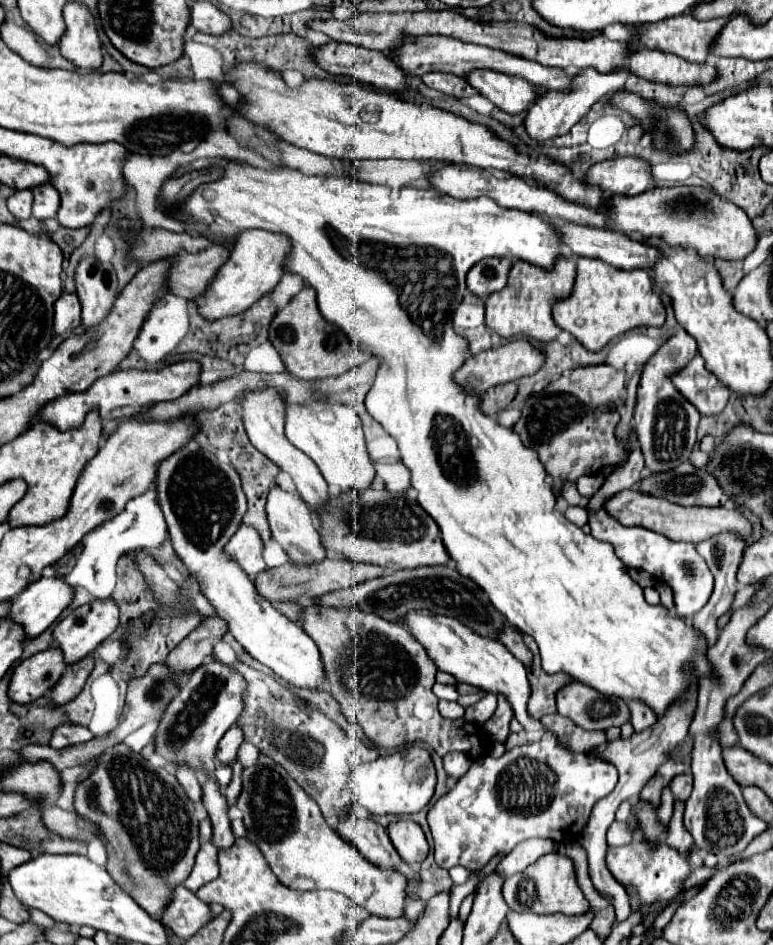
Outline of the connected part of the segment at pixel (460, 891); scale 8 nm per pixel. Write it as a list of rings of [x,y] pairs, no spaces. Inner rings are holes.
[[[474,871],[473,877],[471,877],[467,883],[464,883],[463,885],[453,885],[450,889],[450,921],[458,916],[459,908],[463,899],[467,895],[473,893],[478,877],[479,871]]]

